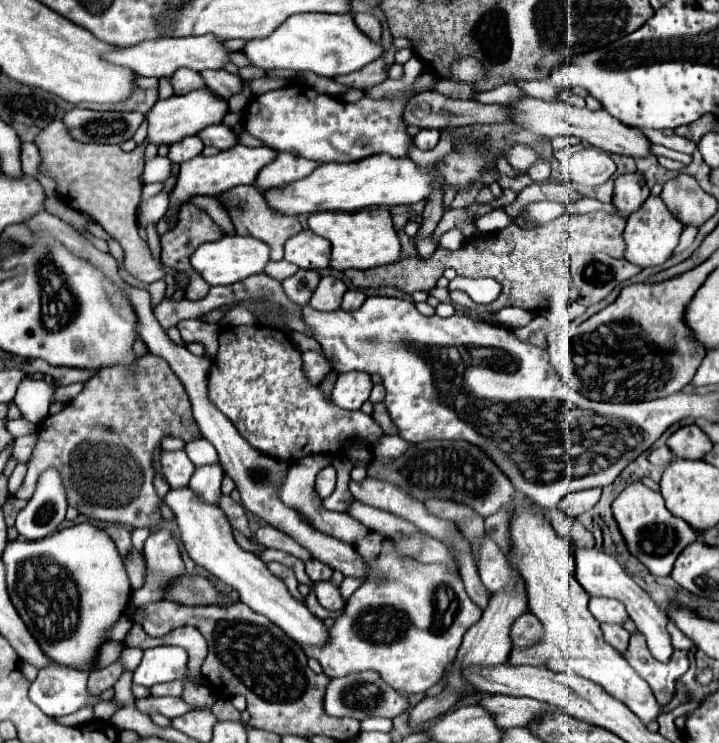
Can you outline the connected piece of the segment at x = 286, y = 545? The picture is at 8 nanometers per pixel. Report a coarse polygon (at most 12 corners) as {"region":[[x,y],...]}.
{"region":[[270,527],[254,533],[262,545],[286,551],[306,561],[310,553],[302,551],[290,535]]}

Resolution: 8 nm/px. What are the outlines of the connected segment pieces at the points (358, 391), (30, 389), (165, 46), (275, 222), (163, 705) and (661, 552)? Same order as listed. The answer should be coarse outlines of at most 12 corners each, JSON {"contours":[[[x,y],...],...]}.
{"contours":[[[340,373],[332,401],[356,411],[368,401],[370,375]],[[26,377],[14,397],[22,419],[40,425],[58,385]],[[160,37],[116,47],[102,59],[142,77],[180,67],[220,69],[214,37]],[[254,185],[234,187],[228,203],[236,233],[264,241],[270,261],[302,231],[292,215],[270,209]],[[182,697],[136,699],[142,713],[180,717],[194,707]],[[624,487],[612,511],[630,553],[658,577],[700,539],[660,491]]]}

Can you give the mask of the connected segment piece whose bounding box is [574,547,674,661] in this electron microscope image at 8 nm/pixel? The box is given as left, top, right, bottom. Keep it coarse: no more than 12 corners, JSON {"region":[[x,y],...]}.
{"region":[[574,549],[576,579],[588,595],[618,599],[650,653],[674,647],[666,615],[614,557]]}

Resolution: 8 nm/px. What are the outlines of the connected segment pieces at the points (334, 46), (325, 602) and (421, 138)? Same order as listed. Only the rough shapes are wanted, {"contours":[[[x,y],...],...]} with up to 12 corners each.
{"contours":[[[298,13],[250,39],[252,67],[338,77],[382,55],[350,13]],[[332,581],[314,583],[318,603],[340,611],[346,605]],[[420,129],[414,137],[418,149],[434,149],[438,129]]]}

